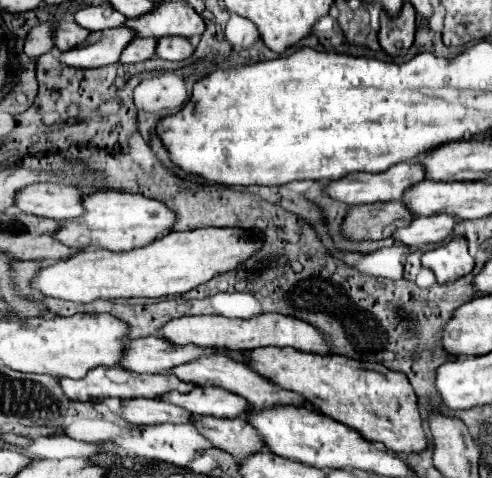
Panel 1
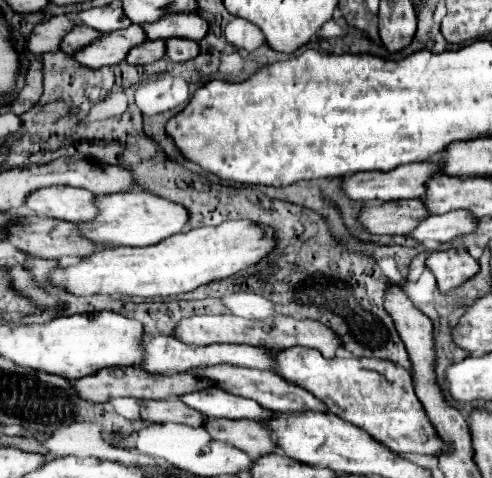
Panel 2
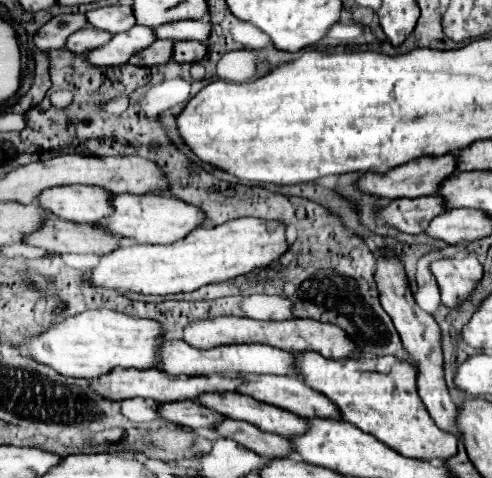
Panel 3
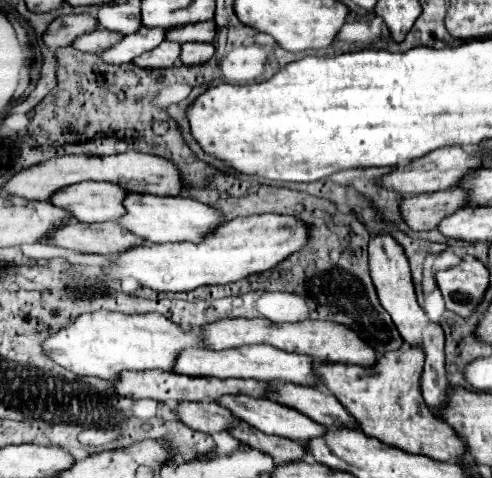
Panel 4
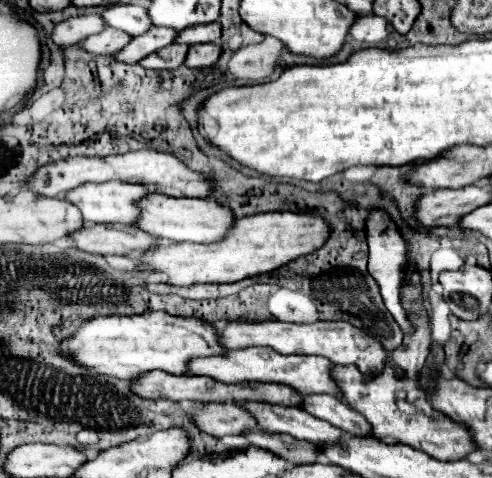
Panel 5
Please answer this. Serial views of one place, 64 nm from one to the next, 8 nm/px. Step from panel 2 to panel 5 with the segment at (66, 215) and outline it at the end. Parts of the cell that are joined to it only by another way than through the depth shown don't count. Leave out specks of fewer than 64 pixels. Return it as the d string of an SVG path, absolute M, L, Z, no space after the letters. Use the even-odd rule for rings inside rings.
M100 182L100 184L80 184L66 192L66 200L76 204L82 212L84 222L136 222L138 210L134 202L146 196L146 188L128 182Z

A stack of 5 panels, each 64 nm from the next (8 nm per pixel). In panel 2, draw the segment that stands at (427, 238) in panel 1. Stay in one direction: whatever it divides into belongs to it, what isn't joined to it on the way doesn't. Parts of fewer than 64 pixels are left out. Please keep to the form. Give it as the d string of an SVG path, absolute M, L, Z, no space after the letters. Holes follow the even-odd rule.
M466 210L446 212L440 216L428 216L424 218L408 236L412 236L416 242L450 242L456 236L470 234L476 228L476 218L470 216Z

